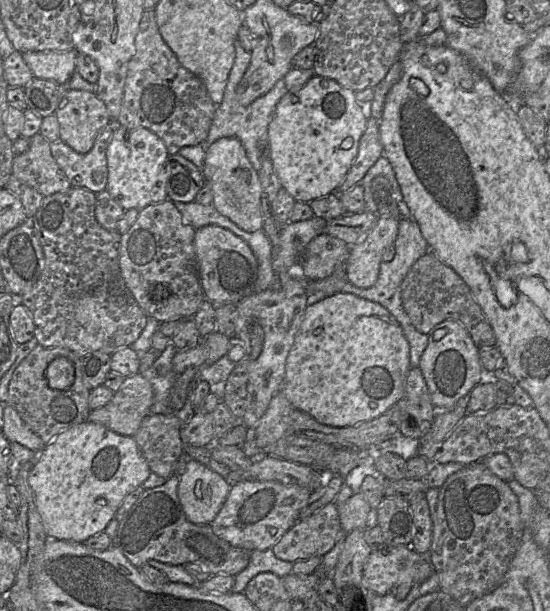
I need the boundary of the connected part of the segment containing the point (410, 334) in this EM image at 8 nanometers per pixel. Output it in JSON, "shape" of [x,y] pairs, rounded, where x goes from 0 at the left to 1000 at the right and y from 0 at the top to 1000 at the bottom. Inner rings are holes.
{"shape":[[[725,358],[724,383],[716,396],[718,417],[707,429],[695,427],[691,432],[689,452],[684,463],[673,471],[653,471],[635,460],[622,471],[620,478],[638,480],[655,488],[689,496],[702,504],[725,527],[735,548],[744,561],[745,599],[760,601],[765,583],[778,563],[778,548],[767,547],[751,534],[745,520],[736,511],[729,489],[729,465],[747,440],[749,434],[776,412],[782,411],[776,394],[767,386],[764,372],[753,358]]]}

